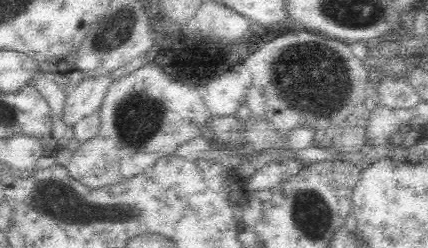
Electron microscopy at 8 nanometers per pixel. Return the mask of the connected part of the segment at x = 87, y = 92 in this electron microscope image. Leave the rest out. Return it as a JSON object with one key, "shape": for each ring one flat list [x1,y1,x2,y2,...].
{"shape":[[117,74,91,77,81,82,73,80,72,84,79,84,79,86,71,90,71,94,65,99,63,114,60,116,63,122,72,129,79,120,95,114,101,108,107,88,111,82,115,82,116,76]]}

